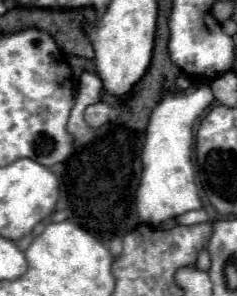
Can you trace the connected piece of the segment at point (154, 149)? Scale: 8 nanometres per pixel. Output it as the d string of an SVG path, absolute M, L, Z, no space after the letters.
M201 86L195 92L167 94L163 102L153 110L147 126L147 140L143 146L143 176L137 190L137 214L143 224L163 222L167 218L177 218L189 210L201 208L191 164L193 122L211 104L211 100L211 88Z

